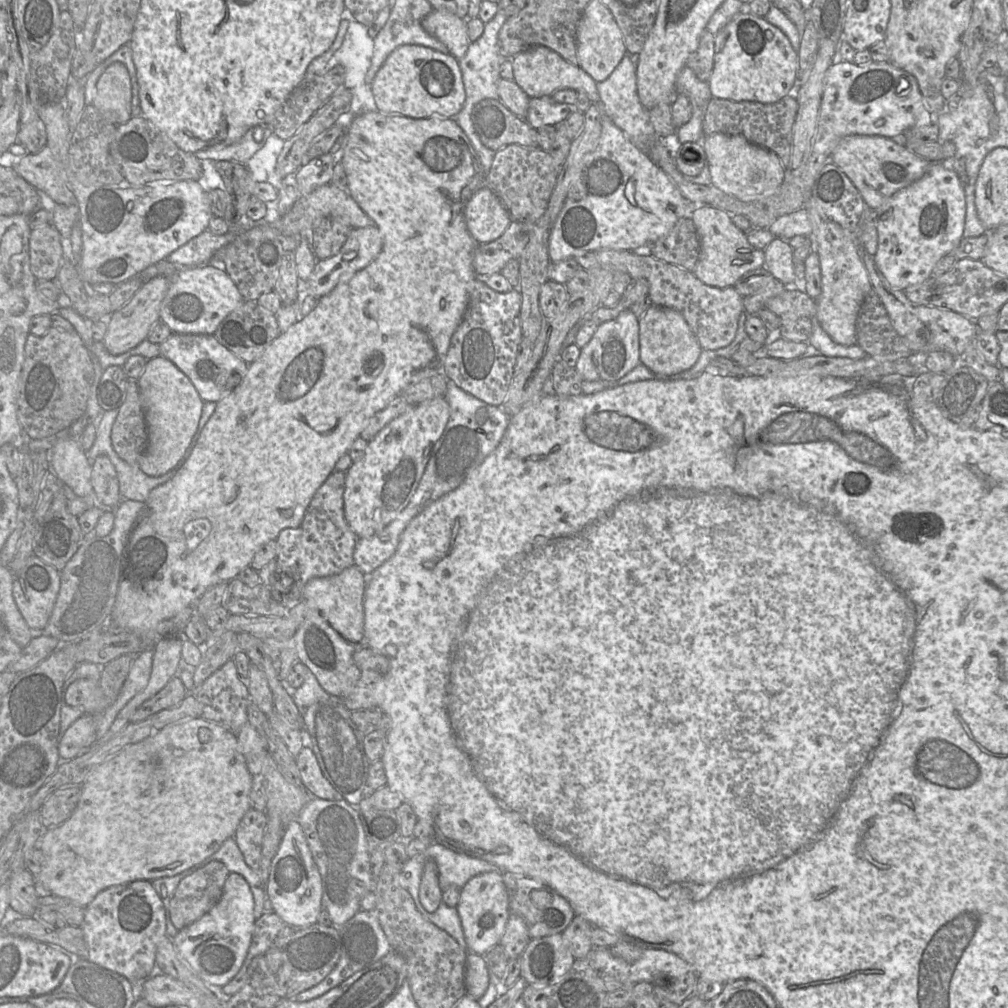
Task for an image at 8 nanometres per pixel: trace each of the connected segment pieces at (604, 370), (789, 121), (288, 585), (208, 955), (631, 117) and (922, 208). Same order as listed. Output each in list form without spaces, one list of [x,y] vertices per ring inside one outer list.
[[[630,310],[603,322],[592,339],[581,348],[575,366],[583,381],[617,381],[640,364],[639,319]]]
[[[787,95],[777,102],[767,104],[712,98],[703,119],[703,136],[713,133],[741,135],[749,142],[774,152],[788,169],[792,151],[792,127],[797,111],[798,102],[794,95]]]
[[[334,470],[314,493],[301,524],[283,529],[276,538],[277,567],[270,590],[272,597],[287,608],[302,601],[303,589],[312,578],[332,576],[355,565],[358,538],[345,518],[345,480],[345,472]]]
[[[230,873],[219,901],[205,915],[187,927],[179,929],[178,933],[170,938],[178,955],[207,985],[222,987],[239,972],[251,944],[255,921],[254,897],[248,882],[240,874]]]
[[[626,54],[610,76],[599,83],[596,88],[603,105],[604,113],[612,123],[643,152],[648,152],[655,143],[661,143],[661,137],[655,132],[650,119],[648,109],[645,108],[637,93],[636,64],[631,56]]]
[[[931,163],[920,179],[898,190],[878,209],[873,210],[878,233],[873,261],[886,281],[896,289],[905,290],[929,278],[937,261],[951,253],[963,238],[966,214],[964,189],[957,173],[942,163]]]

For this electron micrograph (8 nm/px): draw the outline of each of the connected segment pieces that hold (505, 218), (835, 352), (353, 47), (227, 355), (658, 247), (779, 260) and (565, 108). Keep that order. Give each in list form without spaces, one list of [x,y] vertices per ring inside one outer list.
[[[480,187],[468,199],[464,216],[468,231],[478,244],[496,240],[512,223],[501,200],[487,187]]]
[[[812,319],[812,321],[812,333],[807,343],[815,354],[852,359],[861,359],[866,356],[866,353],[858,344],[850,346],[840,345],[830,338],[816,319]]]
[[[346,8],[342,14],[342,20],[345,19],[350,19],[351,22],[348,25],[348,29],[341,46],[333,54],[326,69],[332,69],[334,66],[342,65],[346,71],[344,86],[352,93],[350,109],[348,112],[342,113],[334,123],[334,125],[340,126],[346,130],[356,113],[361,111],[361,108],[366,108],[368,111],[375,112],[377,107],[371,92],[371,85],[367,85],[365,81],[367,71],[371,65],[374,41],[368,34],[368,27],[355,21],[351,13]]]
[[[173,333],[159,344],[160,355],[172,361],[192,382],[204,402],[219,402],[237,387],[249,364],[221,345],[213,335]]]
[[[690,218],[679,219],[673,228],[649,246],[657,259],[692,271],[700,252],[696,228]]]
[[[775,236],[763,251],[762,267],[785,286],[794,286],[793,248],[790,244]]]
[[[551,96],[530,98],[526,116],[527,122],[535,129],[558,125],[568,118],[570,105],[557,103]]]

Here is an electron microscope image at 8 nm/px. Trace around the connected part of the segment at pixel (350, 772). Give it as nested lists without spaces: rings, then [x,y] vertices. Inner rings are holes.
[[[312,672],[293,692],[292,699],[304,721],[304,746],[312,748],[324,775],[342,799],[358,806],[364,798],[368,769],[372,762],[365,755],[365,735],[355,726],[351,718],[352,711],[345,706],[342,698],[324,690]]]

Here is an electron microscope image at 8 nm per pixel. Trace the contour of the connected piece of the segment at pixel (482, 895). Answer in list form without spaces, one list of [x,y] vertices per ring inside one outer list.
[[[493,870],[471,878],[461,889],[456,909],[461,920],[468,953],[483,955],[499,944],[511,915],[503,872]]]

